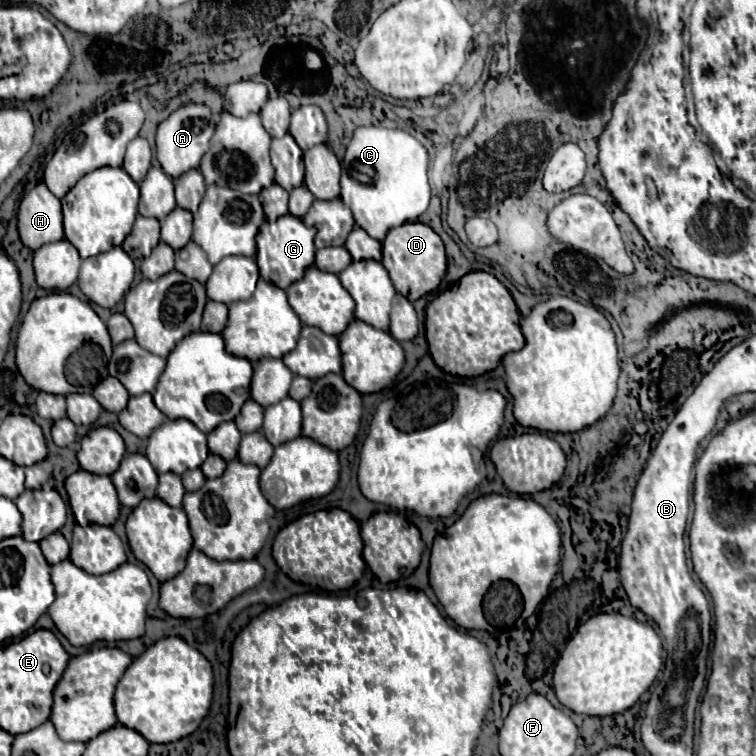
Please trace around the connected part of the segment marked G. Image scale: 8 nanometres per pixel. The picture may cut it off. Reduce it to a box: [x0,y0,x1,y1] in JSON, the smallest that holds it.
[256,215,316,289]

